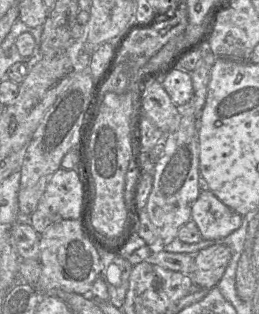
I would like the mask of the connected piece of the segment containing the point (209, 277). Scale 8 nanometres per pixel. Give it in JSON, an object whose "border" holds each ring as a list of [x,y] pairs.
{"border":[[[215,243],[194,255],[195,270],[188,274],[194,285],[210,290],[216,287],[231,259],[231,250],[223,243]]]}

